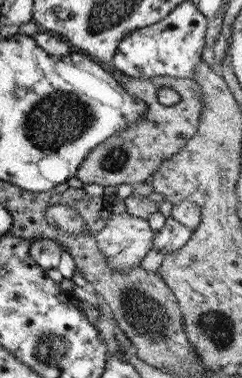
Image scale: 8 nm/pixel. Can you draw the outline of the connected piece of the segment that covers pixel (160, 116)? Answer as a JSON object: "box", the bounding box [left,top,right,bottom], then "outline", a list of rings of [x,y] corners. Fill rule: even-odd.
{"box":[74,71,203,187],"outline":[[[113,71],[110,75],[117,81],[125,92],[134,100],[142,101],[145,105],[145,113],[129,125],[125,130],[119,130],[111,138],[101,142],[98,150],[88,153],[75,172],[74,177],[81,181],[82,185],[95,183],[101,187],[117,186],[120,184],[138,184],[148,181],[150,175],[172,155],[175,155],[184,143],[187,143],[199,126],[201,108],[203,108],[201,89],[193,81],[193,78],[169,78],[157,77],[145,81],[145,79],[133,79],[123,75],[119,71]],[[163,87],[175,87],[179,101],[169,107],[164,107],[157,102],[156,93]]]}

